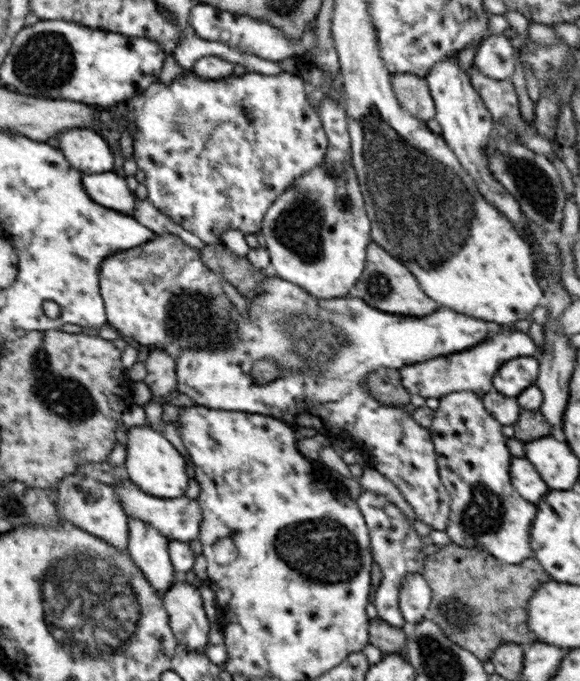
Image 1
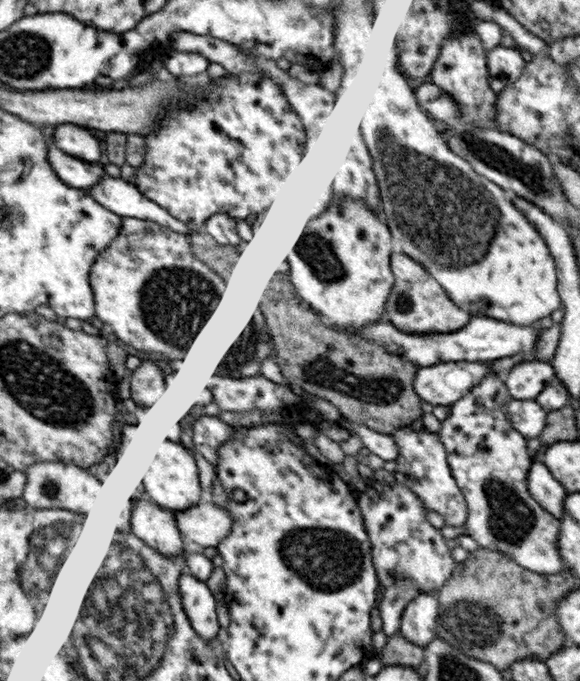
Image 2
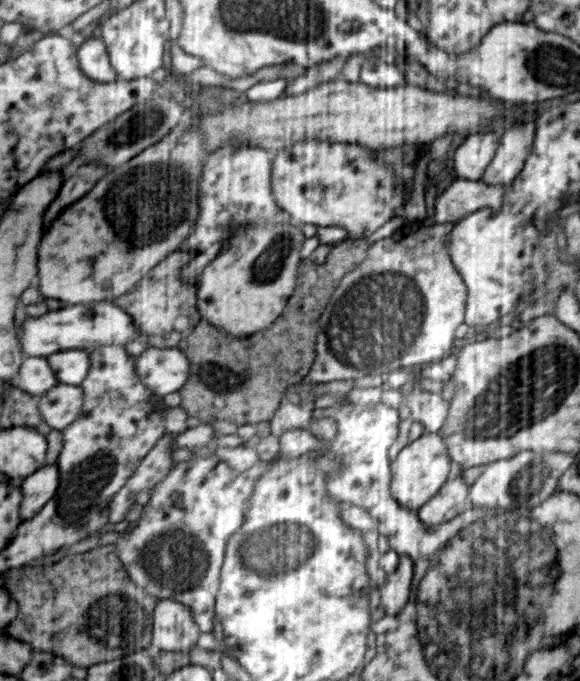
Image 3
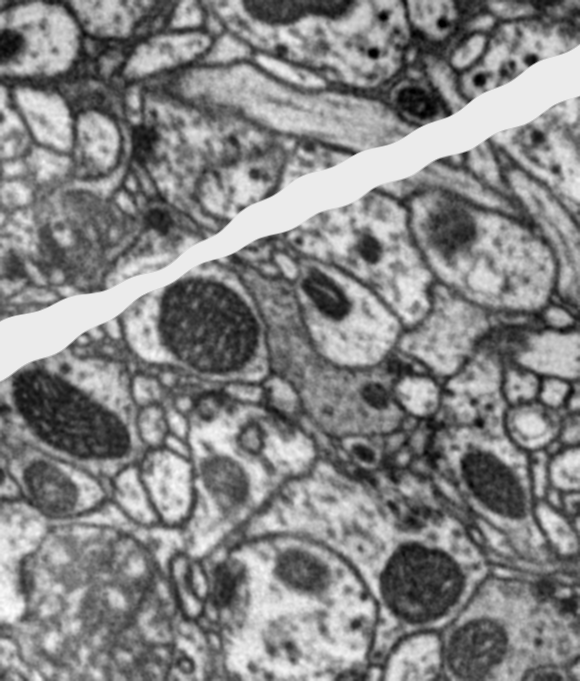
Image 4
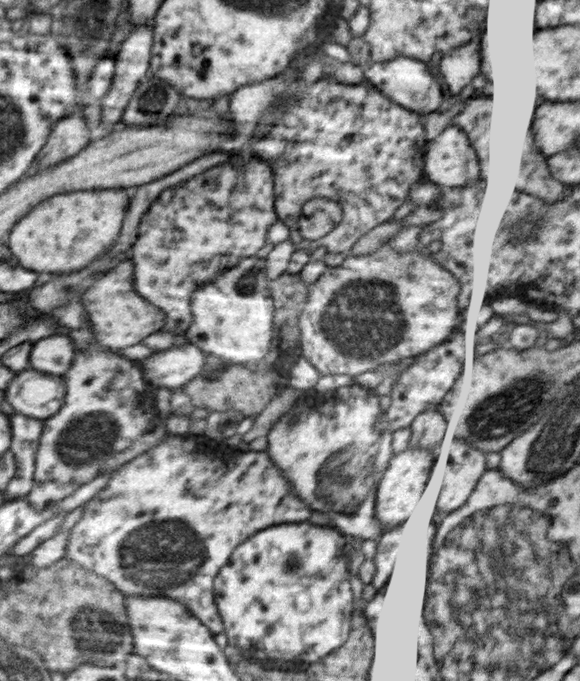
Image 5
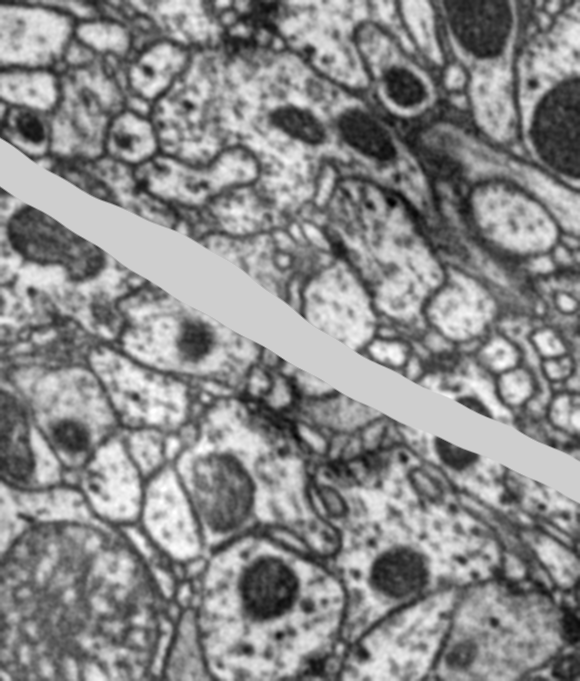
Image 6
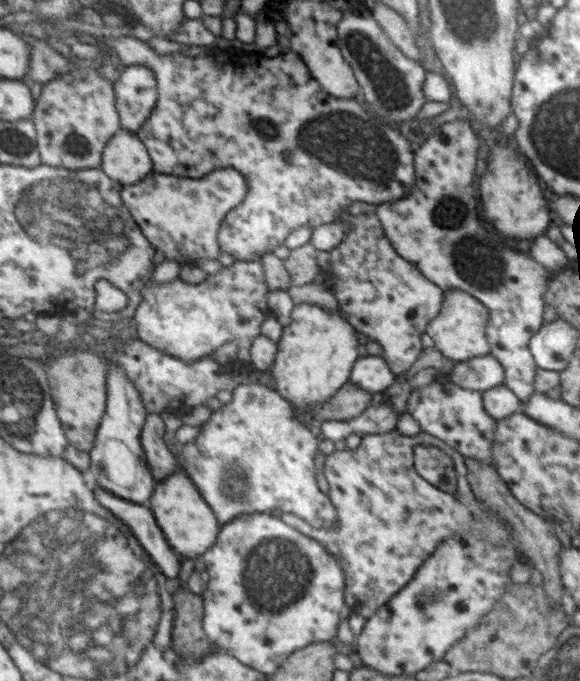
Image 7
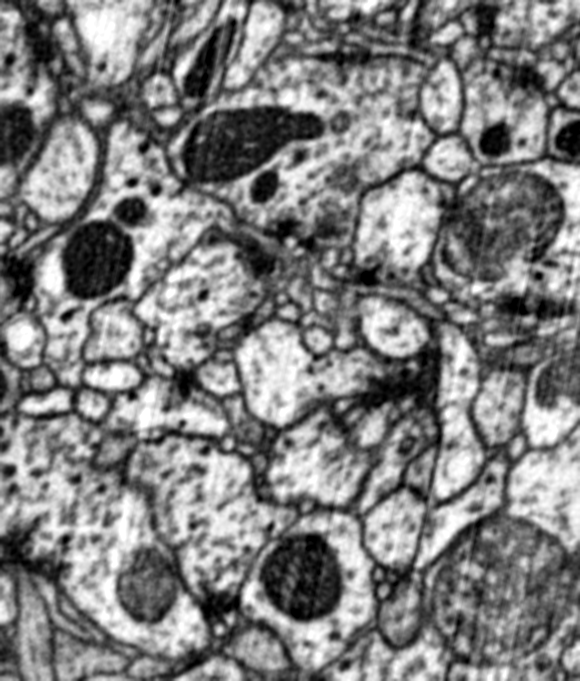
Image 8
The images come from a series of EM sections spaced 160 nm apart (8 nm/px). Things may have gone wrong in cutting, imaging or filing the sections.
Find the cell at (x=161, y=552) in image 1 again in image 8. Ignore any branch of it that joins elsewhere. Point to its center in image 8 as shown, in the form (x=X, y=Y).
(x=461, y=455)

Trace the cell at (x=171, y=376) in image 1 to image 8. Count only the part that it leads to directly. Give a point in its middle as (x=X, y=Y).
(x=418, y=474)

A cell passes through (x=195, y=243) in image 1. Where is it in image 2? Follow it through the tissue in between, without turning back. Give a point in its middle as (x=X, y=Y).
(x=117, y=195)

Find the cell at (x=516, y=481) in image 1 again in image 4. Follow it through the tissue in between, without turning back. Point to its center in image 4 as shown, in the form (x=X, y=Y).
(x=565, y=541)

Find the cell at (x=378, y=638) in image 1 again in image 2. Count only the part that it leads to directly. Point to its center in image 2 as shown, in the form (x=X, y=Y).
(x=399, y=651)

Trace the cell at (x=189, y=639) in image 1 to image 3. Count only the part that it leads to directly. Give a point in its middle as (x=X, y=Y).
(x=395, y=590)

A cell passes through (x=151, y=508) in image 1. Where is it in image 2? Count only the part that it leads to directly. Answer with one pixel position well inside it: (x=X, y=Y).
(x=207, y=525)

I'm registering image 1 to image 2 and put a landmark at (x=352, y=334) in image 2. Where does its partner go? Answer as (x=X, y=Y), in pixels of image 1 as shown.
(x=332, y=323)

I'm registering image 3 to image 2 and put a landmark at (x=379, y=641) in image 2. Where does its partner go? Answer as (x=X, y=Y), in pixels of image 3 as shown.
(x=207, y=637)

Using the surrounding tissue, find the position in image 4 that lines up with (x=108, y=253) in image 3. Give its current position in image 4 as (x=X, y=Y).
(x=482, y=276)

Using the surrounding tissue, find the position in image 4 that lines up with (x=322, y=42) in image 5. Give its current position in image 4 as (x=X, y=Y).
(x=234, y=21)

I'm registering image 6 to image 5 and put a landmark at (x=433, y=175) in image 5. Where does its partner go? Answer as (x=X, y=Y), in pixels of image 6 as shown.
(x=144, y=156)

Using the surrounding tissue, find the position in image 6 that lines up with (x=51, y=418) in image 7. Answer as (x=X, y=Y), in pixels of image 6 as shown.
(x=41, y=437)

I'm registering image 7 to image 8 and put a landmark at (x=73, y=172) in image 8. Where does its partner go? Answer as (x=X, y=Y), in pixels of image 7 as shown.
(x=506, y=172)

